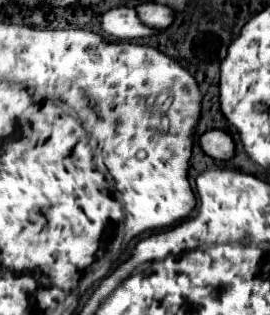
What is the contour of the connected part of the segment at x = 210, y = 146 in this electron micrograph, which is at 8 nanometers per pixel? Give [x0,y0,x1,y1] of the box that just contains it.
[199,129,235,161]

